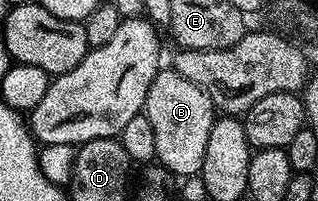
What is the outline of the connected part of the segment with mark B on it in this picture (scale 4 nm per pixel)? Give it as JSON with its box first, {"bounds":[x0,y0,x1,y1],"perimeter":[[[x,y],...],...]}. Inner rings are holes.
{"bounds":[144,68,216,180],"perimeter":[[[173,68],[159,69],[158,75],[152,80],[152,88],[148,88],[144,112],[152,124],[156,135],[157,161],[170,172],[171,175],[185,180],[201,175],[204,164],[204,152],[208,149],[208,136],[212,133],[212,124],[216,117],[215,106],[206,91],[202,90],[190,80],[185,79]]]}

